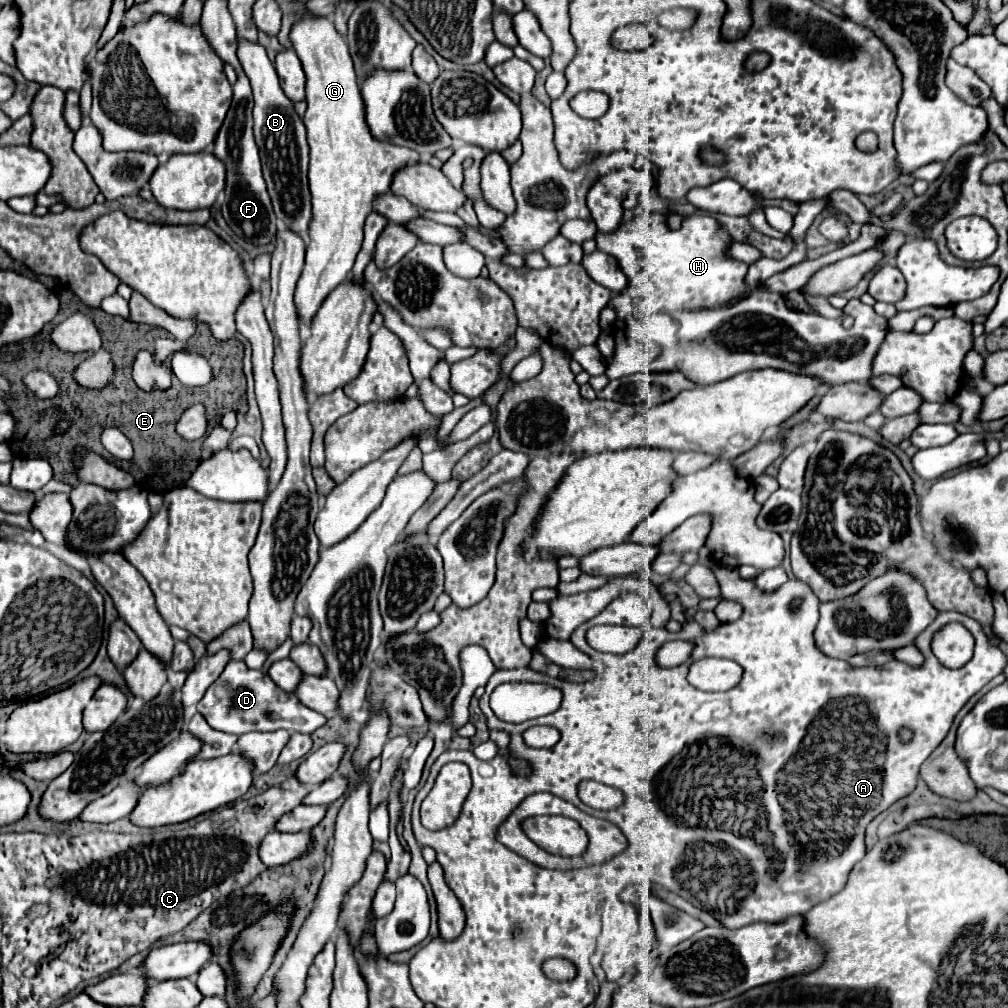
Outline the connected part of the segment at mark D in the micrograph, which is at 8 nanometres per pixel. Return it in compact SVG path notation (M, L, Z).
M230 660L226 664L226 668L218 676L216 684L212 688L208 688L206 698L210 698L210 702L214 702L214 704L198 704L196 706L198 712L208 720L208 724L212 728L218 728L222 732L230 732L236 736L252 732L252 730L272 732L278 728L310 734L316 728L320 728L322 724L326 724L326 718L318 712L312 712L304 704L300 704L296 694L288 694L288 692L280 690L268 676L264 682L264 674L260 670L250 670L244 662L236 662L236 660Z

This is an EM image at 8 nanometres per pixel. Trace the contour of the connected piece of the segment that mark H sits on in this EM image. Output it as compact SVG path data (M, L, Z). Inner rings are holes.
M648 212L621 223L614 232L596 233L594 238L597 248L614 257L628 278L628 287L608 304L620 315L616 324L626 324L614 334L616 354L606 368L606 376L610 380L624 378L636 372L678 370L696 384L716 384L740 372L760 368L778 368L796 374L820 376L830 386L842 382L868 382L872 378L872 360L890 330L888 320L878 316L872 306L866 306L860 300L850 300L842 308L842 312L854 318L854 326L846 330L840 320L830 320L818 314L804 314L788 308L782 294L766 290L756 292L756 286L746 284L748 266L744 262L724 256L724 250L728 248L732 238L724 230L724 226L712 216L688 216L682 222L680 230L670 230L664 214ZM738 296L742 298L736 304L728 304L732 298ZM650 342L658 342L664 348L662 356L656 362L650 362L646 358L644 348Z

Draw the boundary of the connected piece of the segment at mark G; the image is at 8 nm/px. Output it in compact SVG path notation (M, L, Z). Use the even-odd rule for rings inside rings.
M298 18L290 30L290 42L306 74L308 110L304 124L310 146L308 180L314 208L308 224L310 242L306 248L306 264L294 292L294 304L300 324L310 326L326 296L352 274L356 254L362 248L364 222L372 212L376 196L390 190L396 170L408 162L418 162L420 156L410 148L380 142L370 136L368 124L364 122L364 98L360 96L348 44L336 30L332 18Z

